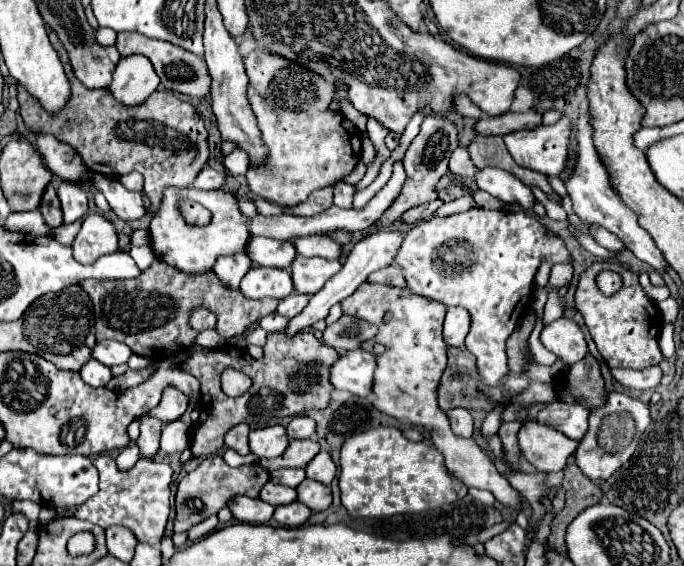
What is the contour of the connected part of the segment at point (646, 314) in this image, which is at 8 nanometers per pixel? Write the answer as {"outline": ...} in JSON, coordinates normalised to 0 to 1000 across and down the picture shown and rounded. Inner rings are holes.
{"outline":[[[890,459],[864,466],[846,495],[846,505],[841,516],[841,537],[864,587],[864,597],[873,608],[873,618],[879,622],[879,629],[890,650],[940,654],[940,650],[961,645],[971,636],[966,615],[963,615],[963,587],[969,576],[966,555],[958,544],[961,537],[943,523],[931,484],[925,484],[920,473],[911,473],[908,466],[890,463]],[[882,477],[896,477],[911,495],[908,512],[899,516],[896,523],[885,523],[873,509],[870,491]]]}

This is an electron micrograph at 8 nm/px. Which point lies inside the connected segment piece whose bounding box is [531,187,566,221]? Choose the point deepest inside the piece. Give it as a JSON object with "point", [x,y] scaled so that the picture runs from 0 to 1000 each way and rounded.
{"point":[810,373]}

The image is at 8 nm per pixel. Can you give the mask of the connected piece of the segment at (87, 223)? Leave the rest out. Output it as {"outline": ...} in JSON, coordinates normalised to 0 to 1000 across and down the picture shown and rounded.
{"outline":[[[130,378],[121,389],[121,399],[113,420],[104,431],[107,452],[118,466],[136,466],[145,452],[174,442],[174,420],[165,392],[148,378]]]}

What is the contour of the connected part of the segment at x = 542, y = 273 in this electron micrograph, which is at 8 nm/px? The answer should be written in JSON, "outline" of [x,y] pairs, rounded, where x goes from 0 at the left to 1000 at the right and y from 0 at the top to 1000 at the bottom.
{"outline":[[[794,461],[791,465],[791,470],[781,493],[784,509],[794,509],[801,502],[806,473],[807,470],[801,463]]]}

